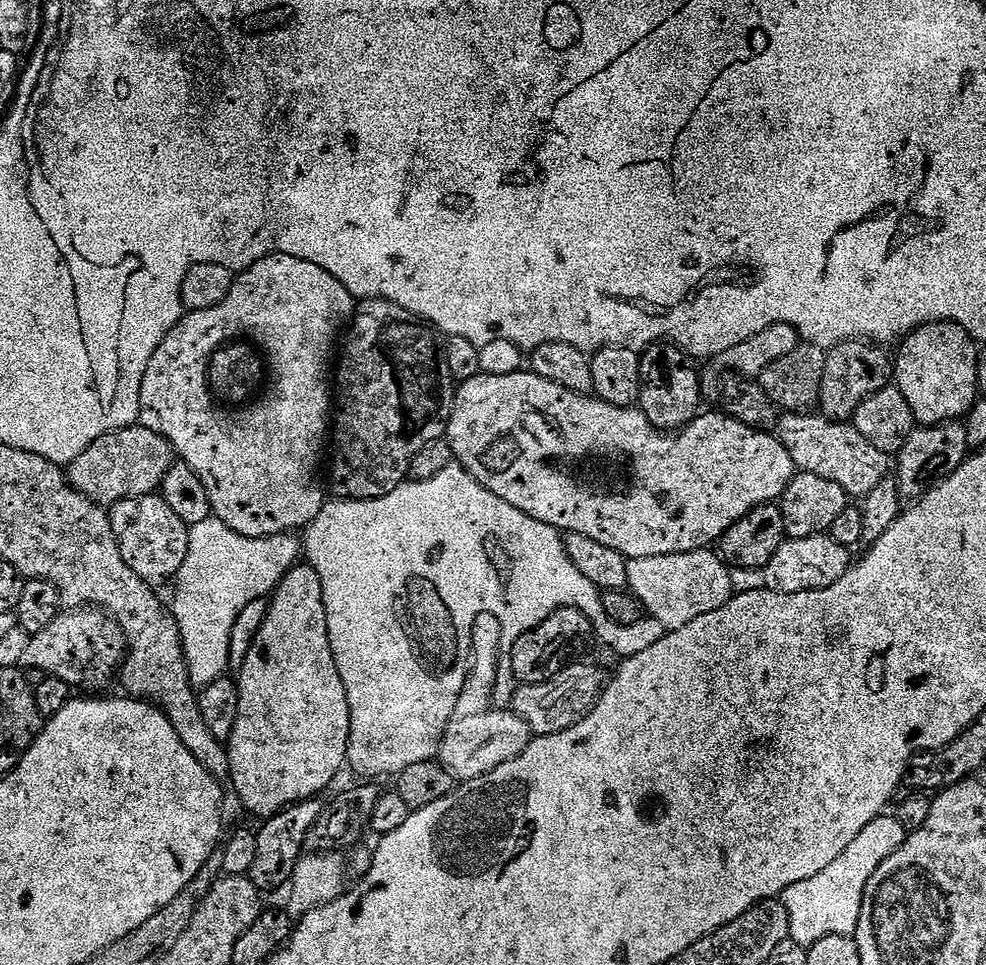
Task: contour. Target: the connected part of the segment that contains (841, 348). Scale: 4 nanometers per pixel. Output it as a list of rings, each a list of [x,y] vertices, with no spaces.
[[[859,338],[827,349],[826,370],[822,370],[822,394],[818,405],[819,411],[827,420],[851,421],[858,406],[862,406],[866,398],[878,394],[878,390],[893,383],[894,360],[889,353],[887,356],[884,352],[887,351],[883,347]]]

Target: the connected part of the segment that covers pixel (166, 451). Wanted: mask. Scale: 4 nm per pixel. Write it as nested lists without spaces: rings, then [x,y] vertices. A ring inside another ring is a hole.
[[[139,426],[108,432],[94,442],[70,465],[73,488],[101,506],[111,506],[135,496],[151,496],[163,485],[174,463],[172,443],[154,430]]]

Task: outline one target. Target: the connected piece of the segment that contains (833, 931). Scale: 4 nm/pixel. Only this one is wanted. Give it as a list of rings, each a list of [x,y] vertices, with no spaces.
[[[892,814],[874,818],[822,874],[814,874],[814,878],[806,878],[806,882],[798,882],[782,893],[782,903],[790,918],[790,939],[796,944],[810,946],[827,936],[852,936],[858,926],[858,918],[862,914],[862,898],[866,894],[866,886],[870,878],[874,878],[874,870],[890,858],[903,846],[906,833],[902,823]]]

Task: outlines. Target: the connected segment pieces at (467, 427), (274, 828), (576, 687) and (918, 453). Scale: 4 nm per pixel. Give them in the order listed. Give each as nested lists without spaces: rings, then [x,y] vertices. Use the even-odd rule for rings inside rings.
[[[531,370],[501,376],[481,374],[463,381],[457,387],[446,439],[452,448],[455,463],[465,468],[479,484],[486,486],[486,490],[510,502],[510,506],[530,514],[530,518],[538,518],[538,522],[546,522],[559,528],[561,533],[586,534],[586,538],[594,538],[594,542],[602,542],[602,546],[618,550],[618,554],[622,554],[628,560],[658,558],[666,554],[703,552],[711,549],[724,537],[726,530],[730,530],[730,526],[734,526],[743,516],[750,514],[750,510],[779,501],[794,475],[790,454],[775,435],[754,430],[723,411],[706,412],[696,416],[695,420],[679,434],[665,434],[647,420],[639,407],[619,408],[607,404],[595,395],[571,392]]]
[[[320,798],[302,800],[290,808],[285,808],[283,812],[267,817],[261,823],[264,825],[256,832],[258,851],[254,857],[254,866],[250,866],[247,874],[248,879],[261,894],[276,892],[279,888],[287,889],[291,885],[294,870],[305,855],[306,836],[324,814],[326,804],[322,801]]]
[[[588,664],[571,665],[570,670],[558,673],[553,680],[541,684],[520,684],[512,695],[511,711],[530,726],[533,737],[549,736],[573,728],[584,719],[600,699],[606,687],[606,676]]]
[[[963,423],[933,424],[917,427],[910,434],[906,446],[898,454],[894,464],[894,479],[900,488],[900,499],[904,502],[921,500],[931,490],[937,488],[954,470],[958,470],[969,455],[970,449],[966,442],[966,430]]]

